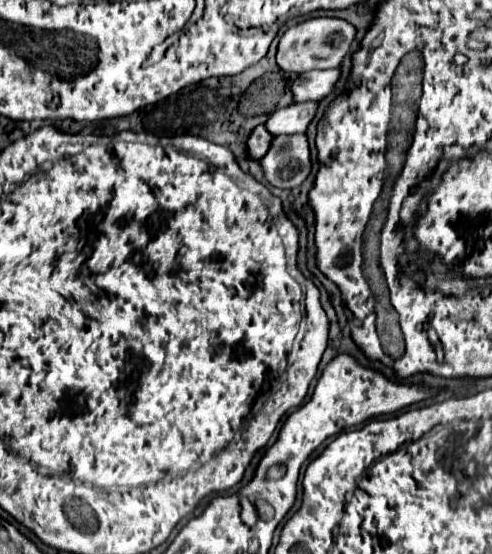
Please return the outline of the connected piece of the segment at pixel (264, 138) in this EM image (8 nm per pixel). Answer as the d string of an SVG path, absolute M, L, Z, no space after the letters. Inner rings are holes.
M258 125L252 135L248 137L248 143L246 143L246 149L248 149L248 157L250 159L262 159L266 155L266 149L270 147L270 141L272 141L272 135L266 133L266 127L264 125Z

